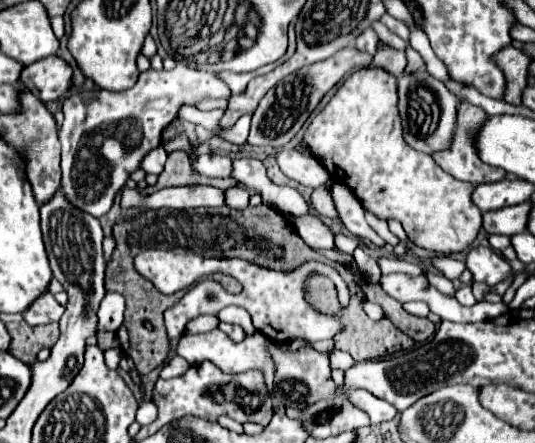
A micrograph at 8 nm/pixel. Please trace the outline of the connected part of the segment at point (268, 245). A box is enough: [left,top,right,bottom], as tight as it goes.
[106,203,332,375]

